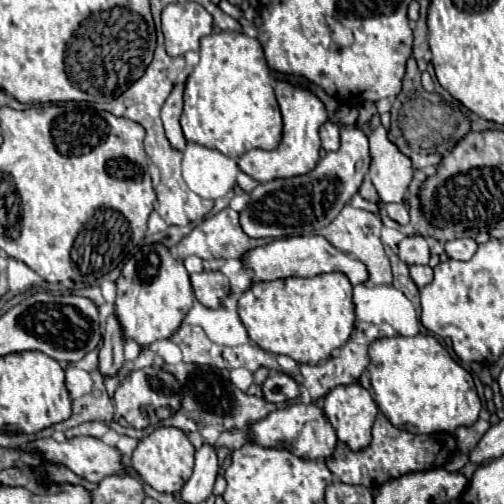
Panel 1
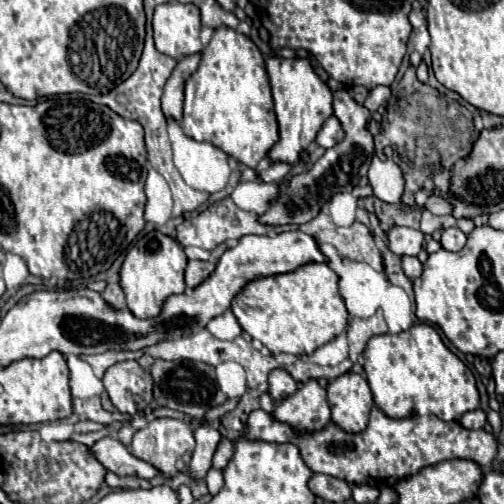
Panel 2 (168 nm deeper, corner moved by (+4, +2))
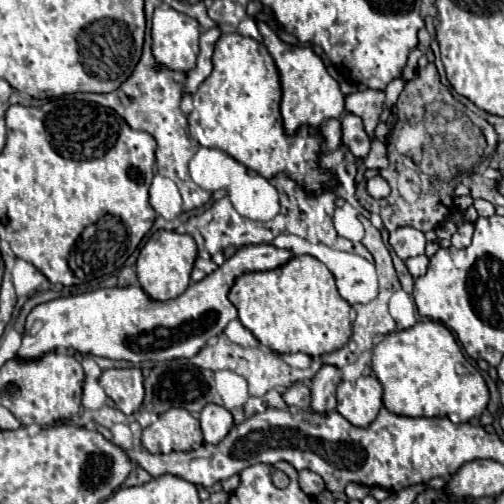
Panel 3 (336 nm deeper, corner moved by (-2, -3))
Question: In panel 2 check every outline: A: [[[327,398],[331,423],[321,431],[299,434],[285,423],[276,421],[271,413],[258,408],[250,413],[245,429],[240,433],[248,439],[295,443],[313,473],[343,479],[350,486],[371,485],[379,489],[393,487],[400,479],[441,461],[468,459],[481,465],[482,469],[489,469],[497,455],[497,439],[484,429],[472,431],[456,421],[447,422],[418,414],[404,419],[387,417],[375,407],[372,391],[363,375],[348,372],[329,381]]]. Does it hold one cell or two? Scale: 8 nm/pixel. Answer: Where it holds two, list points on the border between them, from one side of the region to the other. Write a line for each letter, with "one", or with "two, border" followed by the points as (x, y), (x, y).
A: two, border (374, 405), (370, 409), (367, 425), (361, 432), (347, 432), (331, 422)

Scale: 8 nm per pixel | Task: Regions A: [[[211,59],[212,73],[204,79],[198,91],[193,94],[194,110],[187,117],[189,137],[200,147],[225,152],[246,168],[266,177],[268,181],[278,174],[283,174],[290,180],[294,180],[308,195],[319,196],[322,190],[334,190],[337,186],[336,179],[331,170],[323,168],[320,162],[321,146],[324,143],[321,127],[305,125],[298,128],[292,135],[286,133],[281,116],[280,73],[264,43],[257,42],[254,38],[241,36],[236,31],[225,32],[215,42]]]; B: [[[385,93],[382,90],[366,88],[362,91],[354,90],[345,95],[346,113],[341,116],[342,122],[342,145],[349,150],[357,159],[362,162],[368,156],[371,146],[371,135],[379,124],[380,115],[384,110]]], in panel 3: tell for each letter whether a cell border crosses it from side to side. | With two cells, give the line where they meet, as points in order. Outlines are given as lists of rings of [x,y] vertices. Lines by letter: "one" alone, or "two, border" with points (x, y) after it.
A: one
B: two, border (346, 112), (355, 113), (362, 120), (364, 129), (370, 135)

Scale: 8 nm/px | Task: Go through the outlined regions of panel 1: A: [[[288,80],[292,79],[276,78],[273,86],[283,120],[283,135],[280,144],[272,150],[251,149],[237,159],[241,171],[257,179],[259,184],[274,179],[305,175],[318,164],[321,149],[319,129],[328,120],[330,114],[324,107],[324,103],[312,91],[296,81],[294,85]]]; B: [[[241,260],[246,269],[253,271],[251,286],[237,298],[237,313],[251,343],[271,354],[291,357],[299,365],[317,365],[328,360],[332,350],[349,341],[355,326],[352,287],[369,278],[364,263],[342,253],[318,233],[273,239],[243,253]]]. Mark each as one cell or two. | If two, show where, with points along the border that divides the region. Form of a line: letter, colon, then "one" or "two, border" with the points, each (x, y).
A: one
B: two, border (251, 284), (288, 276), (306, 277), (322, 272), (339, 271), (352, 286)

